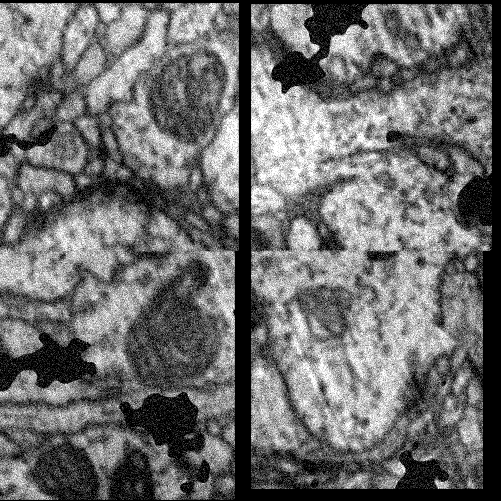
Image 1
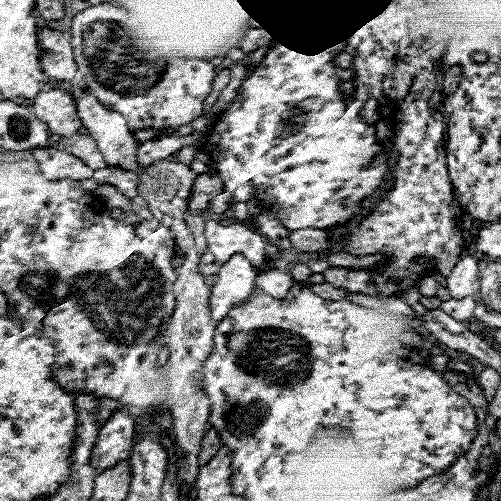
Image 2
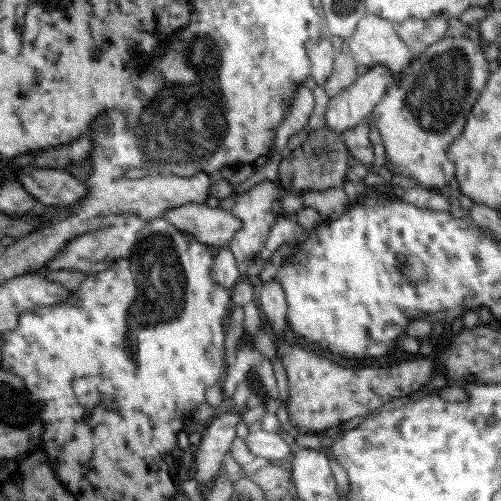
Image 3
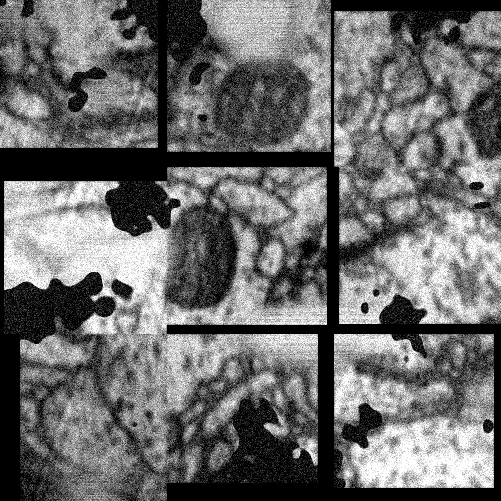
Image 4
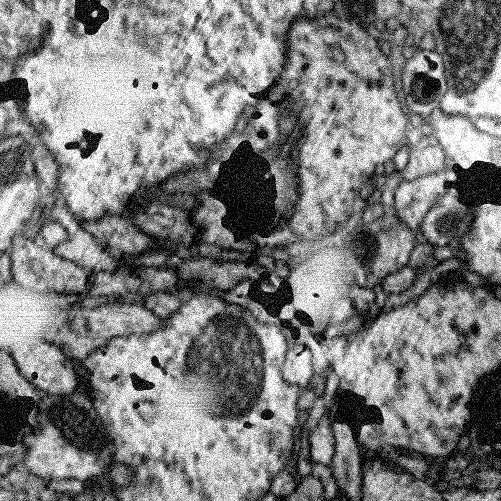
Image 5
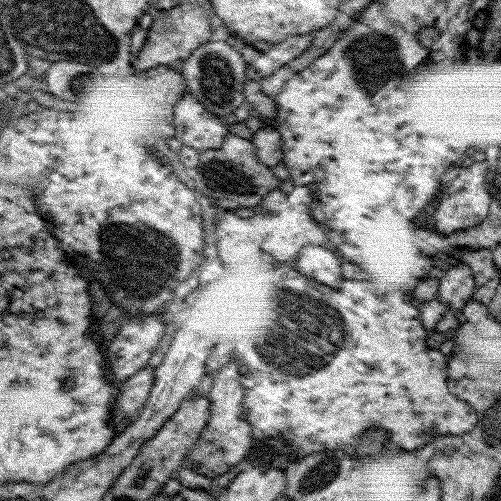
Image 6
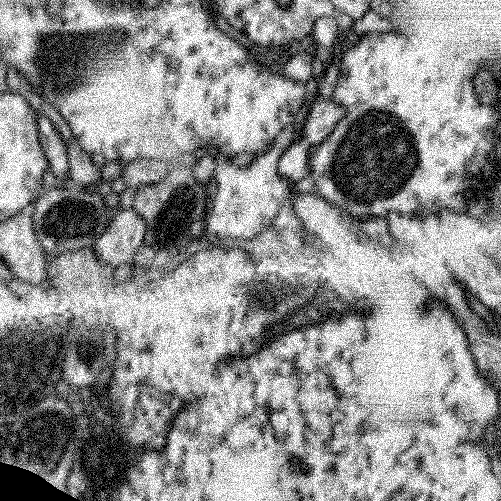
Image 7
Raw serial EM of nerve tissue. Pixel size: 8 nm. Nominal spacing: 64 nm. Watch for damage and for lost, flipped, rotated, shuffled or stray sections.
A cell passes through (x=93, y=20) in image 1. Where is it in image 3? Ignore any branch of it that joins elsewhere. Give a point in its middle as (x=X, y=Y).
(x=322, y=52)

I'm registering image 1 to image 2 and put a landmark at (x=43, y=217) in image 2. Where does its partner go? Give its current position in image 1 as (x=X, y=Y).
(x=23, y=30)

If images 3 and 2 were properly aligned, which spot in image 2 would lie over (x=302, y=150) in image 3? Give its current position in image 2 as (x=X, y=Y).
(x=154, y=203)

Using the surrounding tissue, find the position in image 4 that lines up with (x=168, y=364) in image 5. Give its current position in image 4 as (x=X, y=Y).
(x=151, y=276)

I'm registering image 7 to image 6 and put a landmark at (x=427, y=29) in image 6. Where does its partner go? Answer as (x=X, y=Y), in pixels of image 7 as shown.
(x=46, y=6)

